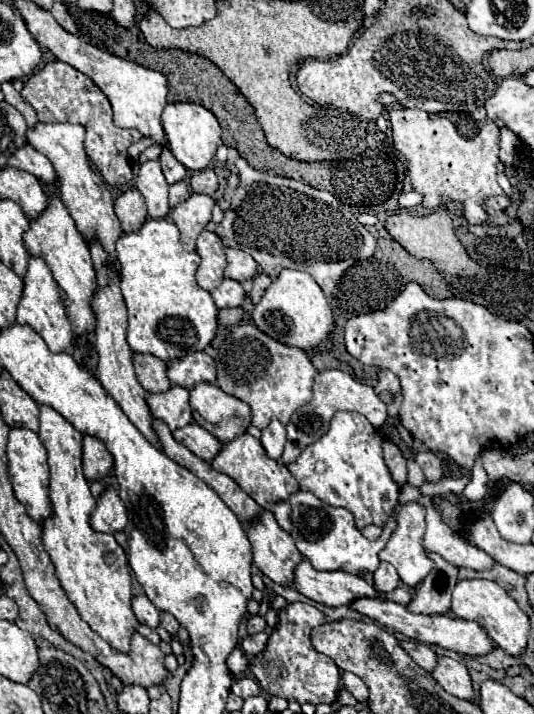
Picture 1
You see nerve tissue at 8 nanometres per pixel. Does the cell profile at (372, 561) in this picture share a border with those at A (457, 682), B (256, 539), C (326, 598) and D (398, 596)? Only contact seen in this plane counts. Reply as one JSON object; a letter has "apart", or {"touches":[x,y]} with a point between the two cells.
{"A":"apart","B":{"touches":[296,545]},"C":{"touches":[332,570]},"D":"apart"}

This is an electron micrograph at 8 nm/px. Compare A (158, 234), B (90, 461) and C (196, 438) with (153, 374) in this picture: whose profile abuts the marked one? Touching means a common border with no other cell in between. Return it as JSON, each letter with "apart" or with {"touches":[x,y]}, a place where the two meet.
{"A":{"touches":[152,355]},"B":"apart","C":"apart"}

